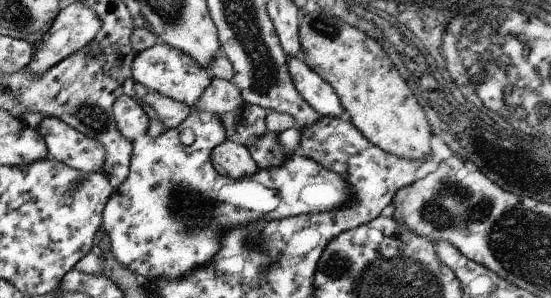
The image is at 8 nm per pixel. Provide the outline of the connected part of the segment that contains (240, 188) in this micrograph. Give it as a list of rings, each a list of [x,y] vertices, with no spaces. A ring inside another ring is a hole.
[[[118,96],[112,104],[112,113],[116,128],[132,144],[132,156],[128,168],[130,176],[115,188],[111,200],[104,207],[104,231],[110,238],[114,258],[141,280],[180,280],[194,268],[208,264],[220,250],[222,236],[234,226],[244,226],[256,220],[280,220],[302,214],[332,212],[352,200],[352,188],[340,174],[326,170],[325,166],[304,158],[302,154],[287,157],[282,166],[259,169],[256,174],[240,180],[219,175],[210,162],[212,149],[226,140],[226,130],[217,114],[192,112],[177,128],[152,137],[147,134],[150,126],[148,116],[131,96]],[[186,128],[195,134],[195,140],[189,146],[180,142],[180,132]]]

